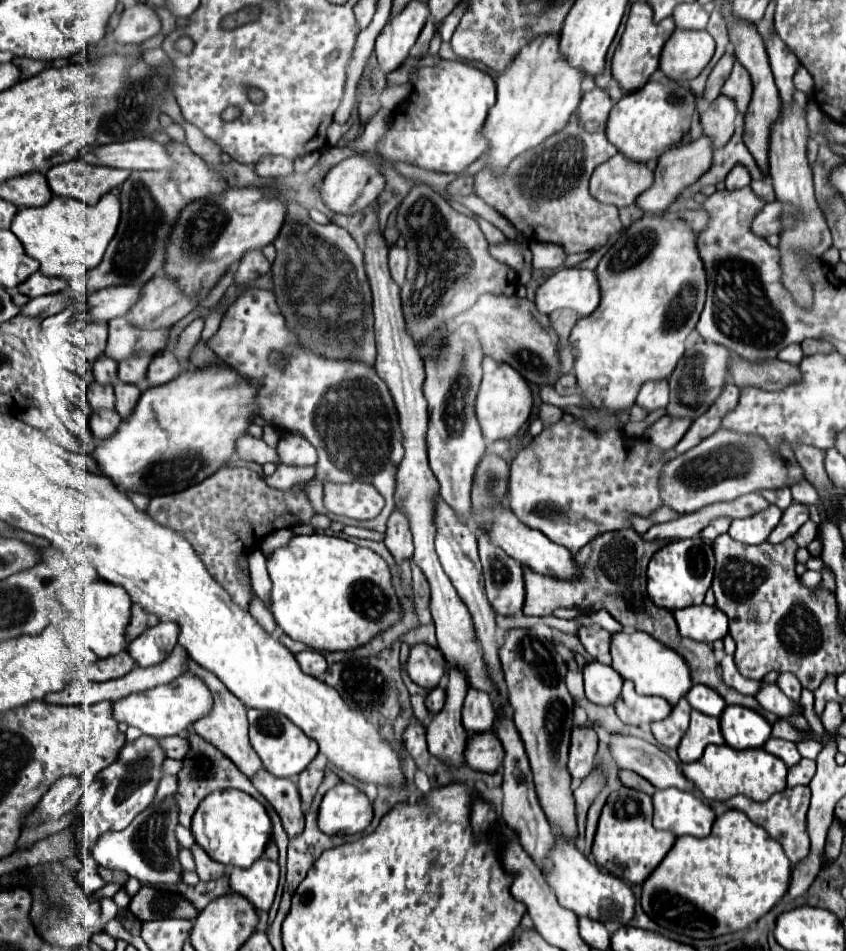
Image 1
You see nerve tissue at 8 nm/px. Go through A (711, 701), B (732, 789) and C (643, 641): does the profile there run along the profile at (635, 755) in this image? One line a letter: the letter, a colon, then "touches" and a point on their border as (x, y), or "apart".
A: apart
B: touches (687, 779)
C: apart

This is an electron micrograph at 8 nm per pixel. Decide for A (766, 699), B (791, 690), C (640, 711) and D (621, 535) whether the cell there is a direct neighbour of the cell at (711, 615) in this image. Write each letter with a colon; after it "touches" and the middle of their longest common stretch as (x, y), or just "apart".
A: apart
B: apart
C: apart
D: touches (687, 637)

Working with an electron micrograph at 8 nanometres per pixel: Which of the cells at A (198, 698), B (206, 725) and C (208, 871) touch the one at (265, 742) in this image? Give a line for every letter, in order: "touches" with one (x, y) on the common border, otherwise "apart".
A: apart
B: touches (250, 742)
C: apart

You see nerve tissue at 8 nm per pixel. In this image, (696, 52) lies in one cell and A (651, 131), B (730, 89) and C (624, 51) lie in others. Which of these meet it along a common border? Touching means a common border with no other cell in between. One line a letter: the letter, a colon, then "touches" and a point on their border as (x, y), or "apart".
A: touches (676, 79)
B: apart
C: touches (663, 47)

